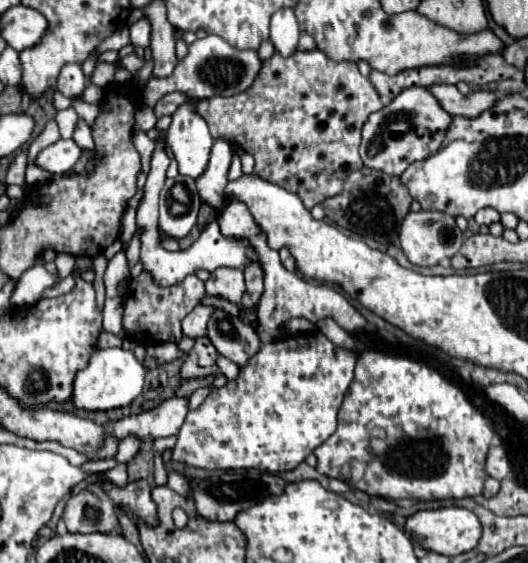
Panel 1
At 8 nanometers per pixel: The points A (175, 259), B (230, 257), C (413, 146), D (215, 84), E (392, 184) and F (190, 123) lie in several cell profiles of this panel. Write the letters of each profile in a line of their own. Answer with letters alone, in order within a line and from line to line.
A B
C
D
E
F

